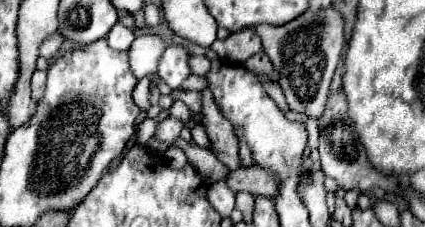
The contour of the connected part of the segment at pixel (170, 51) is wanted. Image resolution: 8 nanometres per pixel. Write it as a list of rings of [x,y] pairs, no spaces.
[[[168,46],[158,62],[158,76],[174,90],[180,88],[188,74],[188,52],[182,46]]]

